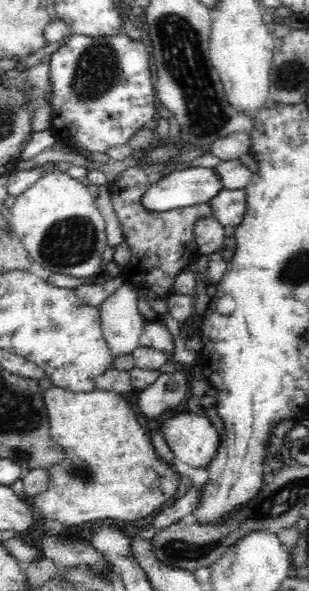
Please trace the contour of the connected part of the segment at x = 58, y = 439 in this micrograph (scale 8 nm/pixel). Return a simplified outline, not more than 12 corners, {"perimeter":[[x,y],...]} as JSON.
{"perimeter":[[44,390],[63,460],[31,496],[67,527],[177,492],[121,393]]}

